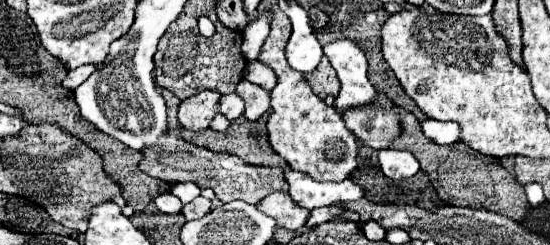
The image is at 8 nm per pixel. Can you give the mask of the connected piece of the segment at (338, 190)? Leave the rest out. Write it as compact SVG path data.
M287 167L283 171L283 175L285 175L285 181L289 183L289 193L293 195L295 205L305 207L305 209L355 201L365 195L365 191L351 179L345 179L341 183L331 183L331 181L321 183L321 181L315 181L309 175L295 171L291 167Z

